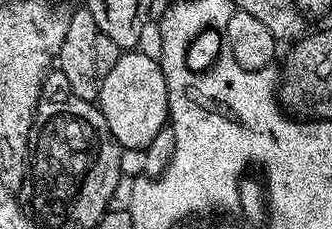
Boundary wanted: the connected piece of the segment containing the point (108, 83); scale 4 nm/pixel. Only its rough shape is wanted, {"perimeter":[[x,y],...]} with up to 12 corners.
{"perimeter":[[122,52],[96,106],[122,150],[169,125],[156,56]]}

